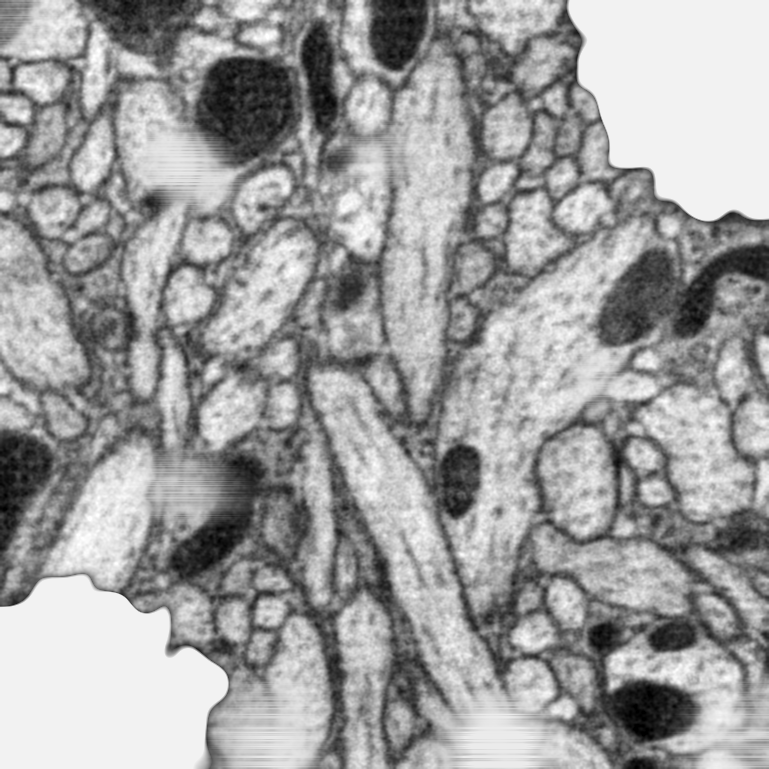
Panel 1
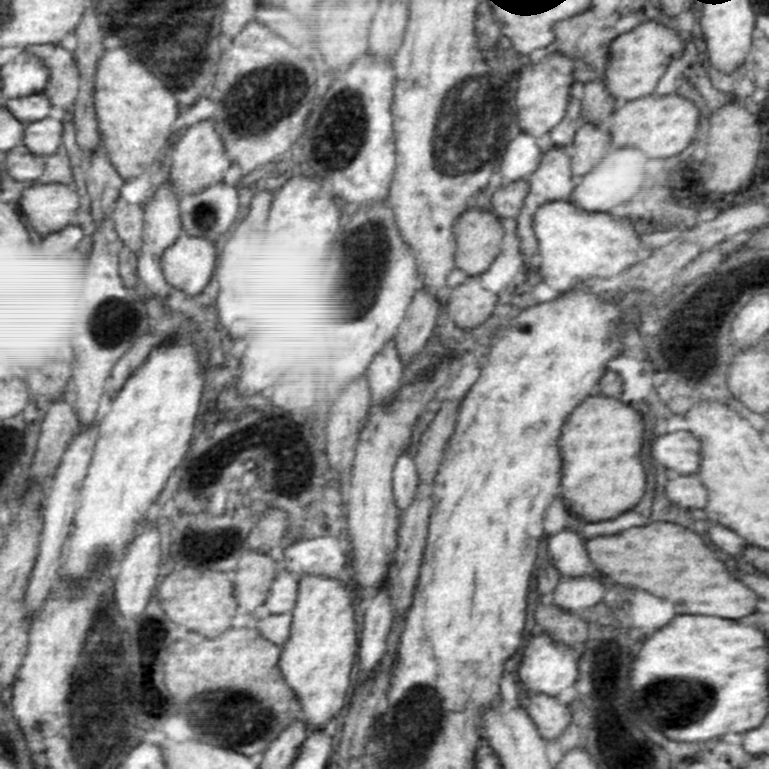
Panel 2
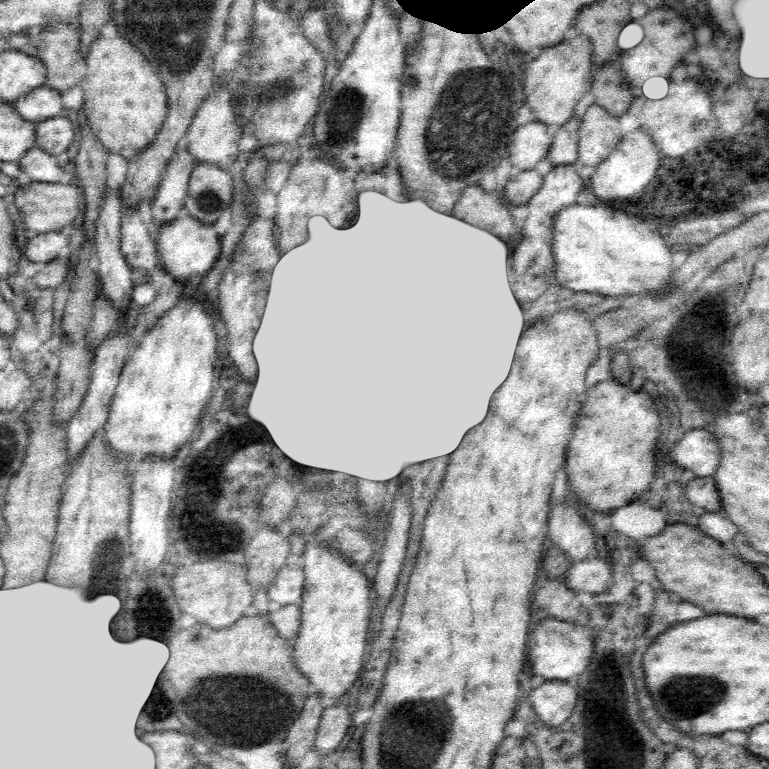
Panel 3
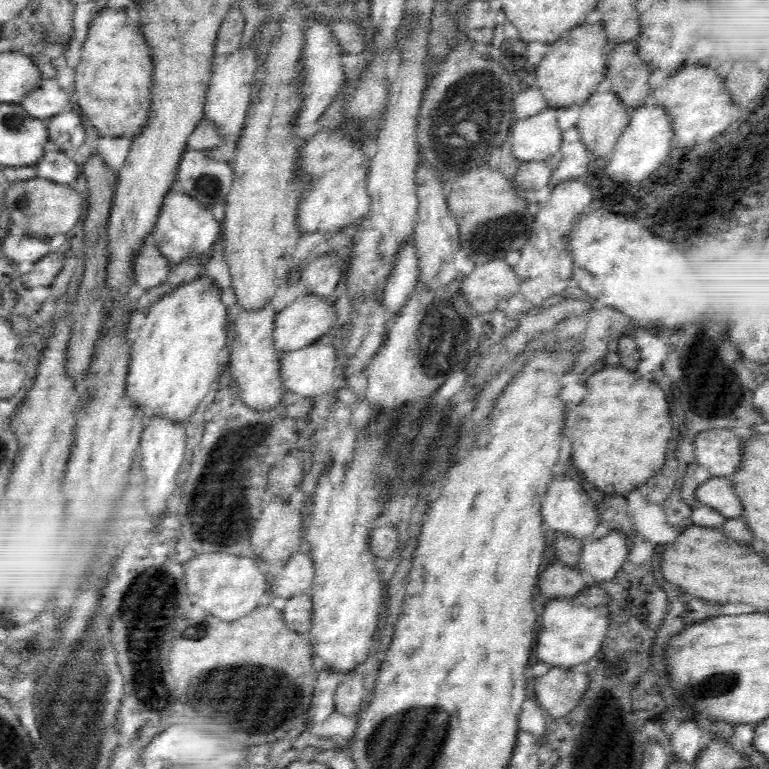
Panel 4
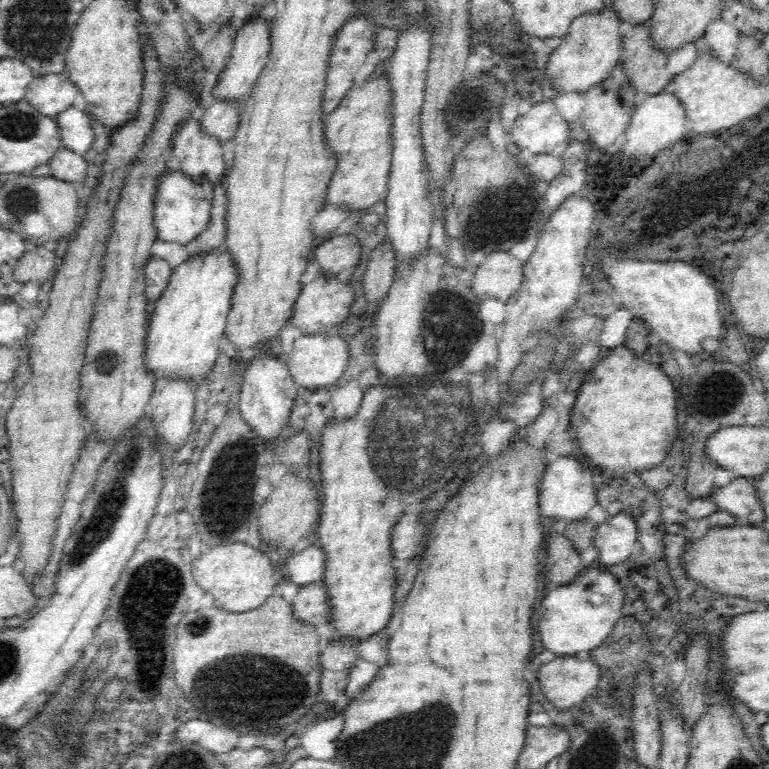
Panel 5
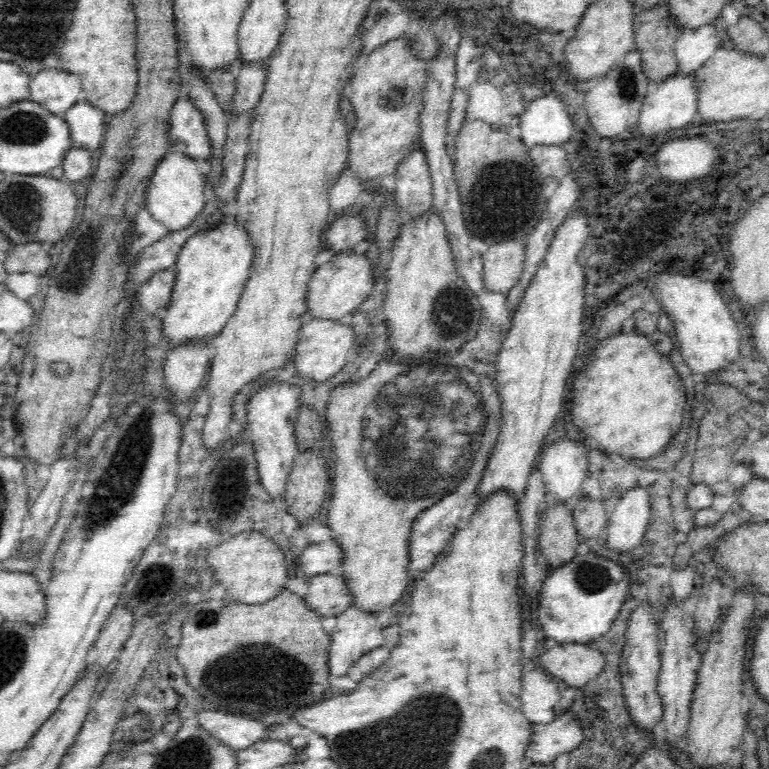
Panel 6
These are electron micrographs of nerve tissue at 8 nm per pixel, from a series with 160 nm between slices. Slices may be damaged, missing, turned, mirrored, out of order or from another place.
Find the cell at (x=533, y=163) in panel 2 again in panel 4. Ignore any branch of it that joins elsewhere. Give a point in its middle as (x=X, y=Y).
(x=535, y=140)

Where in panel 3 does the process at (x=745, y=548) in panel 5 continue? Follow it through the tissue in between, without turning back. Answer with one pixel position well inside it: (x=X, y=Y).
(x=688, y=563)

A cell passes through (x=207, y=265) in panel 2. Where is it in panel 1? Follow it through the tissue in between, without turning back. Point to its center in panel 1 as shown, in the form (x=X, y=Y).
(x=186, y=300)

